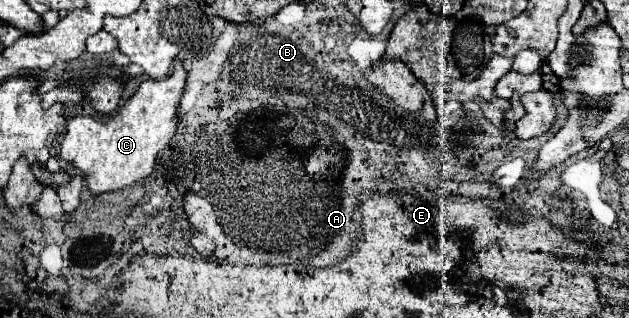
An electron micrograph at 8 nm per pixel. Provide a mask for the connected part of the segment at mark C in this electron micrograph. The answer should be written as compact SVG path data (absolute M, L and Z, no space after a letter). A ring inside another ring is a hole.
M176 62L174 72L162 82L142 82L138 92L110 118L76 116L68 122L60 158L78 168L90 192L114 192L142 182L154 168L158 152L172 140L178 128L176 108L182 98L186 70ZM78 130L78 136L74 134Z

